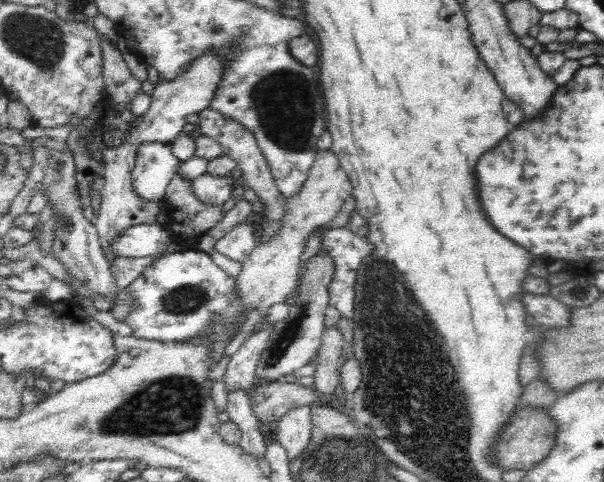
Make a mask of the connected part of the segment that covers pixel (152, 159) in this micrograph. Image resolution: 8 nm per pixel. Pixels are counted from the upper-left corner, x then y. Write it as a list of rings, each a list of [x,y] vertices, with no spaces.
[[[142,142],[136,148],[132,180],[134,190],[144,200],[158,200],[165,196],[169,182],[180,166],[169,144]]]

